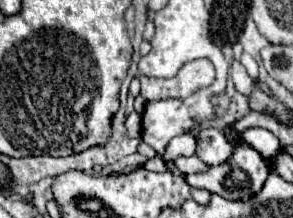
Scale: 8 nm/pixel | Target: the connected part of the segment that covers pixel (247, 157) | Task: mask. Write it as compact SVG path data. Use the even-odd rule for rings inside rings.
M241 142L233 148L231 158L227 158L223 164L209 166L205 172L199 172L199 174L187 174L185 182L193 188L203 188L213 194L225 196L227 200L247 200L249 196L253 196L253 192L261 190L267 176L269 176L269 166L263 160L263 156L255 148L251 148L249 144Z

